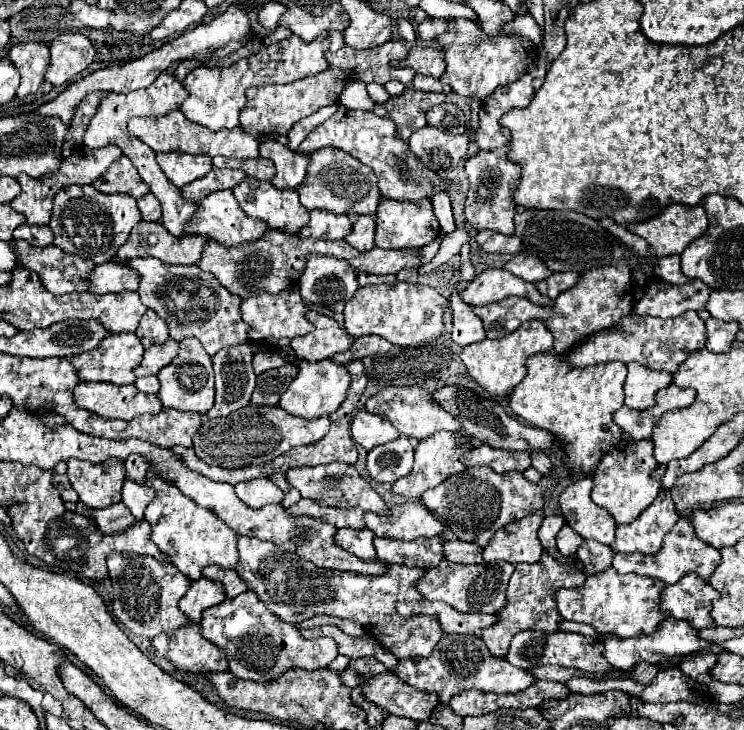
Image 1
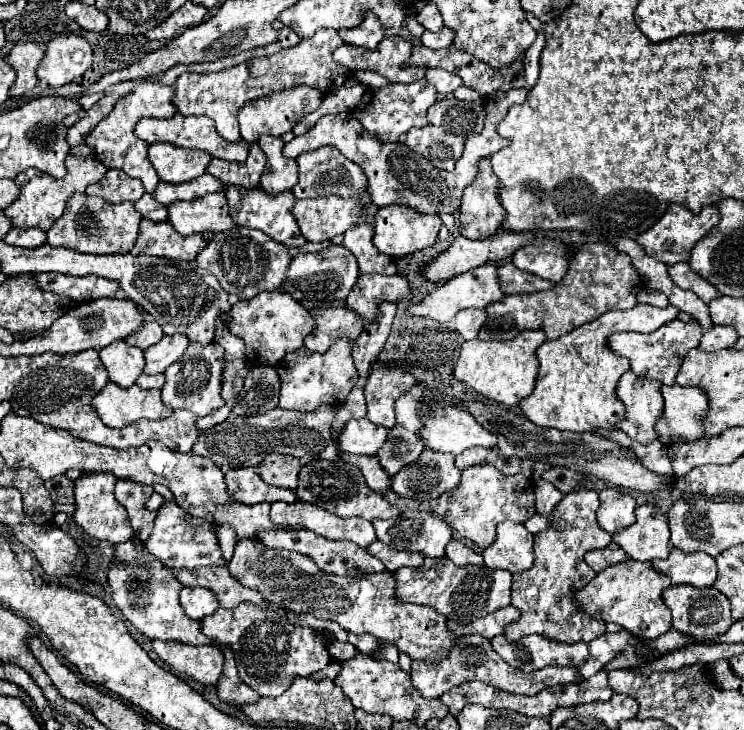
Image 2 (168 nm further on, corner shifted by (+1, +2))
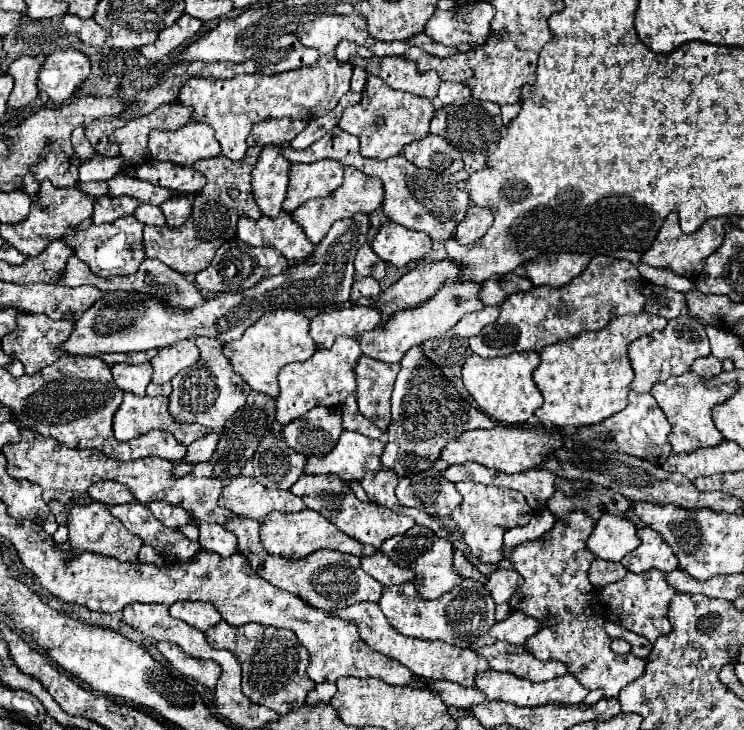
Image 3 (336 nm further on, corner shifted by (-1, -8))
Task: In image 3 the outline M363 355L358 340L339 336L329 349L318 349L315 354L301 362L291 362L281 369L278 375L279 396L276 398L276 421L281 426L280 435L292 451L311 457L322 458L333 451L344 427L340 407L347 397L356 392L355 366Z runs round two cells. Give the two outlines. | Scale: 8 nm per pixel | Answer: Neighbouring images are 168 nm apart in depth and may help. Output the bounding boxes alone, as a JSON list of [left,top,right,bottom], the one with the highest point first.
[[276,336,362,426],[280,406,343,460]]

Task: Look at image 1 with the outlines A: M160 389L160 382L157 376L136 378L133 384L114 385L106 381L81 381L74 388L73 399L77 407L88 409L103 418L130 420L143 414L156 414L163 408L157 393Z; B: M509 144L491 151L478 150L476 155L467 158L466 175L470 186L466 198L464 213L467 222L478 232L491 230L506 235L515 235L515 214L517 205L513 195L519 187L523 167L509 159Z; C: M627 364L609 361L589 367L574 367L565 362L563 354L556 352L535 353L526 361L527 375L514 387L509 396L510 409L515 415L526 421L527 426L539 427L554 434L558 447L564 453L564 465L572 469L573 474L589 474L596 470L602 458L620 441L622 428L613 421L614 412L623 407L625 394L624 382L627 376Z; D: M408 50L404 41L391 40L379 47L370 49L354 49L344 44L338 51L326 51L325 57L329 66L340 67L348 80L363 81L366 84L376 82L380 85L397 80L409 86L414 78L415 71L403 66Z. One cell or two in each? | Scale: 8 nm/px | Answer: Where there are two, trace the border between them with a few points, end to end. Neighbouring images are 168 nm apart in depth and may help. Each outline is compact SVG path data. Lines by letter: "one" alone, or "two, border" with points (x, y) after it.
A: two, border (133, 383), (142, 392), (156, 395)
B: one
C: one
D: one

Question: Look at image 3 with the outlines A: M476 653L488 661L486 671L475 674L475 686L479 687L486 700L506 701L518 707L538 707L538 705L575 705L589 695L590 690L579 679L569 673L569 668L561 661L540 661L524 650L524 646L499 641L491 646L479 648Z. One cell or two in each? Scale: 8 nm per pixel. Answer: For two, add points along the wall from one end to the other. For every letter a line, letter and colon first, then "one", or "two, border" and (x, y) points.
A: two, border (489, 668), (511, 672), (516, 676), (534, 681), (548, 680), (567, 672)

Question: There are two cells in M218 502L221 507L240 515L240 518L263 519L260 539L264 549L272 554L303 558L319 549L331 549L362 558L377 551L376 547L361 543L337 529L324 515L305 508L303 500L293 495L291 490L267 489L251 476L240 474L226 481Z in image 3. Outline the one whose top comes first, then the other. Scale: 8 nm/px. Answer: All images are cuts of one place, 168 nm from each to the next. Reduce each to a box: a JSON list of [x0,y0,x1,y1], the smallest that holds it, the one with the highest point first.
[[218,474,305,521],[260,508,377,558]]

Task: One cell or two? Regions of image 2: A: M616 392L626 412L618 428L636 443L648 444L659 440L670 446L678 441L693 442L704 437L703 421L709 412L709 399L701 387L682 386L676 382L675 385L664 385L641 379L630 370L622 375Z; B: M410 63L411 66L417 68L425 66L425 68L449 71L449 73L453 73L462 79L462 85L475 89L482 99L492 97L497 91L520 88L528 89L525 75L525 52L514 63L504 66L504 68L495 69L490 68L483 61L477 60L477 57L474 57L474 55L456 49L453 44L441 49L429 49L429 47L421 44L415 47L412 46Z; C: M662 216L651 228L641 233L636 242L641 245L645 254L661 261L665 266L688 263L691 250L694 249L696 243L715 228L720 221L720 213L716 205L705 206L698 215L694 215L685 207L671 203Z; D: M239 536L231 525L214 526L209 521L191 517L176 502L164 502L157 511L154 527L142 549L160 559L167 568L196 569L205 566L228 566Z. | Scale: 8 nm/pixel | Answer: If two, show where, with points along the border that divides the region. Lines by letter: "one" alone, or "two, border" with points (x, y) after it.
A: two, border (661, 384), (659, 390), (663, 400), (663, 409), (654, 425), (658, 439)
B: one
C: one
D: two, border (216, 526), (216, 539), (222, 558), (227, 563)

